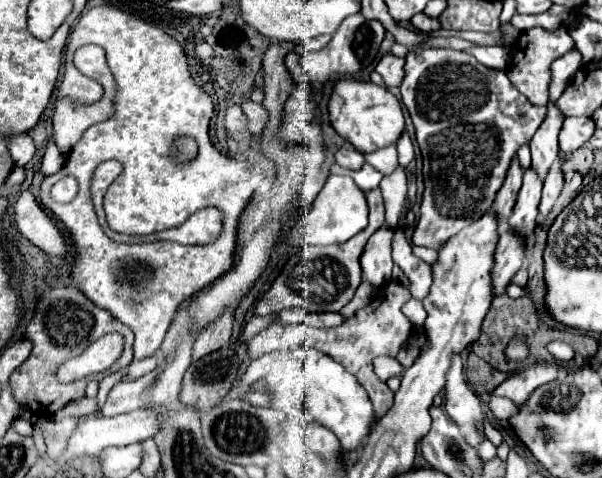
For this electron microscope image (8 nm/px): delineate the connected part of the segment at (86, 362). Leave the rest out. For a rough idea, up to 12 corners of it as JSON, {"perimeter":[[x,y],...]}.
{"perimeter":[[107,334],[59,368],[61,382],[107,370],[123,352],[123,336]]}

